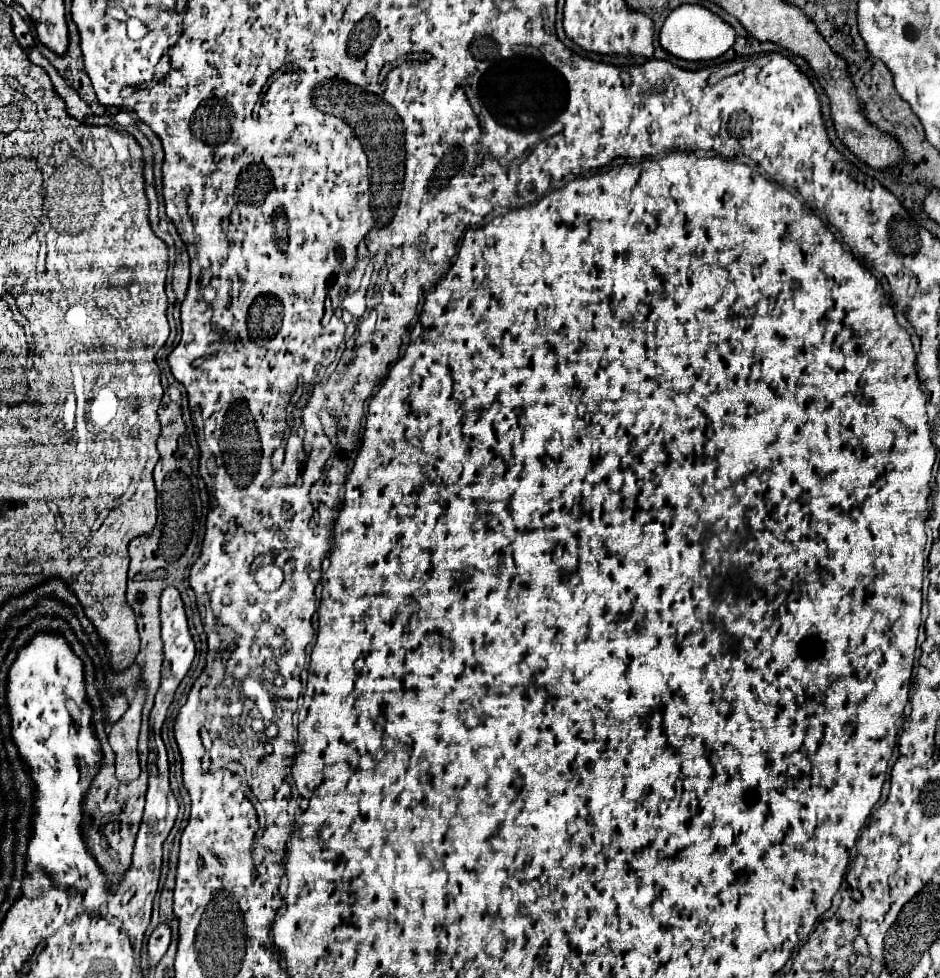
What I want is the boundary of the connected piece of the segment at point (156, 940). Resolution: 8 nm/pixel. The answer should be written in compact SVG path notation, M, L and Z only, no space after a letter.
M158 924L158 928L152 932L150 940L148 940L148 954L150 954L150 960L158 962L168 946L170 946L170 938L172 938L172 930L168 924Z

